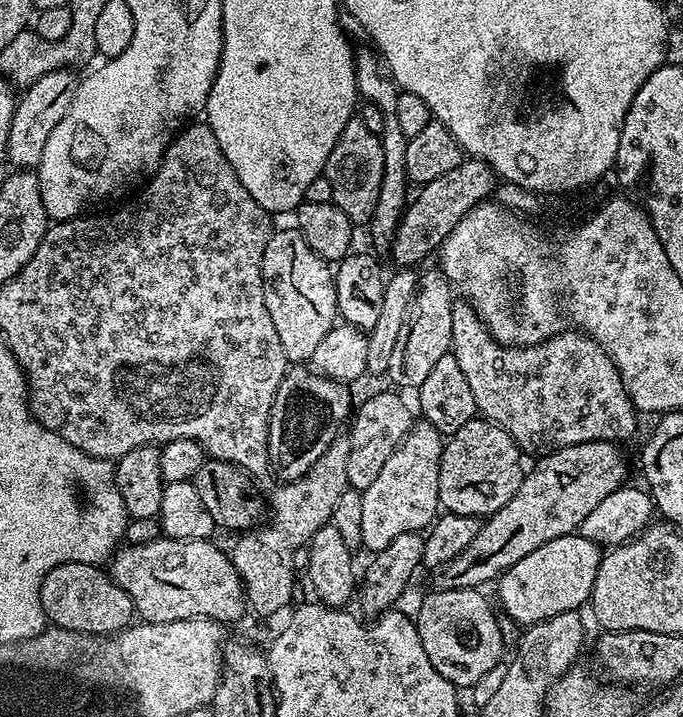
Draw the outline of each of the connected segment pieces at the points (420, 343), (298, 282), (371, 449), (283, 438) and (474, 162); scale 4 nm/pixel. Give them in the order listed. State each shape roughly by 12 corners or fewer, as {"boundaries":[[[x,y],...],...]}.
{"boundaries":[[[421,271],[389,377],[419,389],[452,351],[454,286]],[[273,231],[262,286],[286,358],[311,361],[338,320],[329,261]],[[396,392],[359,401],[350,420],[348,488],[381,473],[414,425]],[[292,366],[274,394],[268,462],[302,478],[349,423],[347,383]],[[466,158],[411,197],[390,255],[416,266],[437,251],[498,177]]]}

